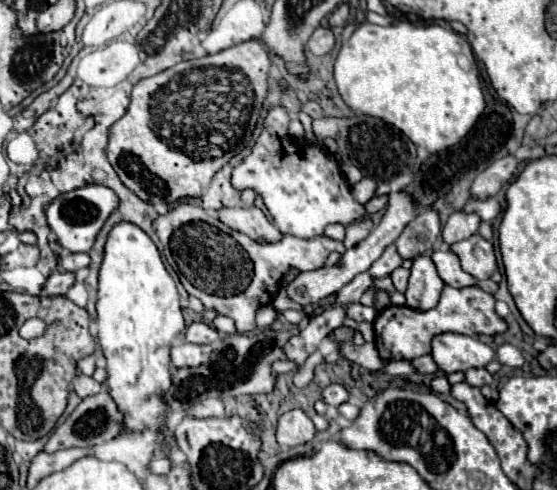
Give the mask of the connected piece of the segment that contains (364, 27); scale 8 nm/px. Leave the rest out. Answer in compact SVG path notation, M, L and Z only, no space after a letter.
M400 21L398 25L380 27L362 23L342 45L334 63L334 79L344 103L350 109L384 119L386 123L398 127L414 145L424 147L430 153L456 145L474 127L486 107L472 47L466 43L464 35L440 25Z

